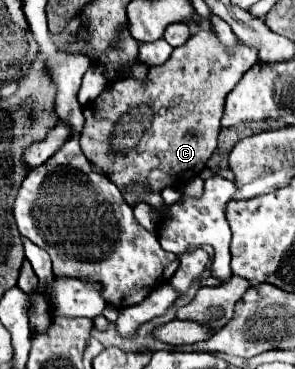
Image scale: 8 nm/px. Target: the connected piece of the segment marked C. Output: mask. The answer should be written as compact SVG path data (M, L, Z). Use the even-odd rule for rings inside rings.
M201 30L187 44L175 48L165 64L151 68L149 80L155 80L155 90L149 86L145 88L133 78L125 78L109 84L95 102L85 106L85 128L81 132L83 154L93 166L105 172L123 194L127 192L127 186L133 184L141 184L151 192L161 192L167 186L183 188L189 178L203 172L207 160L215 152L225 96L253 64L257 64L257 50L251 50L243 44L237 44L233 50L225 50L213 32ZM169 104L175 104L175 108L167 110Z

